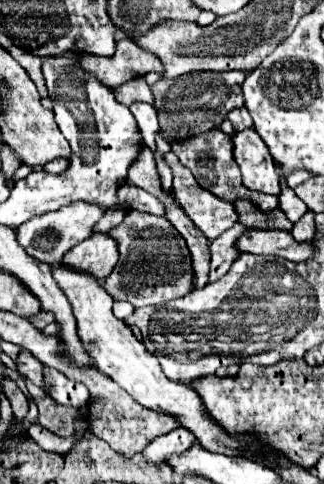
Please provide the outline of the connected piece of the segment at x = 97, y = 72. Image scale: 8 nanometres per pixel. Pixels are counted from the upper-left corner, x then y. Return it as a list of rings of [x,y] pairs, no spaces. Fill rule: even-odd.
[[[131,38],[117,42],[113,58],[103,58],[95,54],[75,54],[75,62],[89,74],[93,74],[103,86],[115,90],[117,86],[129,82],[135,76],[149,72],[161,74],[161,62],[155,54],[139,48]]]

